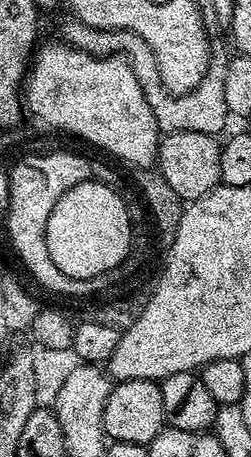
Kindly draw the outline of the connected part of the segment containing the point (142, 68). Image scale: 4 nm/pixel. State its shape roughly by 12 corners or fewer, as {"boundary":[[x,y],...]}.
{"boundary":[[76,21],[60,38],[95,57],[120,55],[162,132],[220,136],[231,119],[214,54],[199,85],[172,95],[155,53],[130,31]]}

